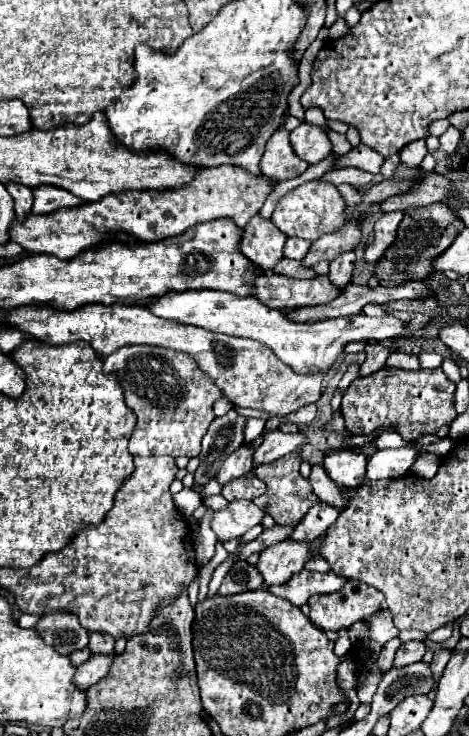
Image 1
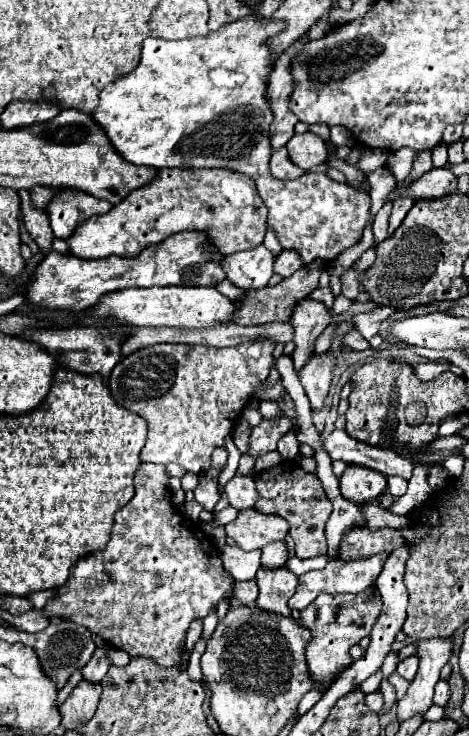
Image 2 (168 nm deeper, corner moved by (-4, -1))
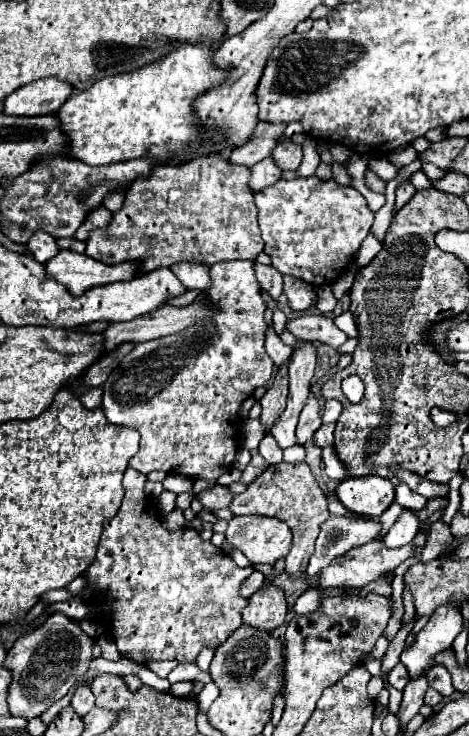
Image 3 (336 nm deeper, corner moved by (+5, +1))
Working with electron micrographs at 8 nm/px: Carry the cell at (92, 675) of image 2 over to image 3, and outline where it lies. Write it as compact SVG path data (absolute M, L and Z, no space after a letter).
M77 687L71 699L71 707L79 717L85 717L95 707L95 697L89 687Z

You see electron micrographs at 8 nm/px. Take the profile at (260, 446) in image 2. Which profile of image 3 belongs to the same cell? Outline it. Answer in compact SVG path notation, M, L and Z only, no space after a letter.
M287 361L277 369L273 385L259 401L263 407L263 413L259 419L263 421L265 427L271 427L277 421L277 417L283 413L285 401L287 401Z

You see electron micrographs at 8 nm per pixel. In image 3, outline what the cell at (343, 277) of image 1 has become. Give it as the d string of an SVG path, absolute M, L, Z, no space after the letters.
M287 275L283 279L285 279L283 293L287 295L289 307L293 311L305 311L315 303L317 293L315 293L313 285L307 285L305 281L299 281L299 279L295 281L295 277L287 277Z

